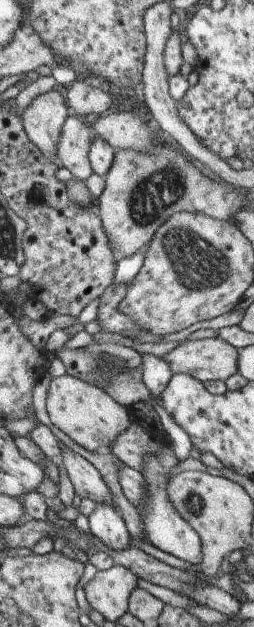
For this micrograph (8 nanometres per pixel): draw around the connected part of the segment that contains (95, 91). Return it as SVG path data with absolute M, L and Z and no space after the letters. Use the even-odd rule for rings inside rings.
M75 79L66 89L69 113L82 118L88 113L103 114L110 107L110 100L94 81Z

